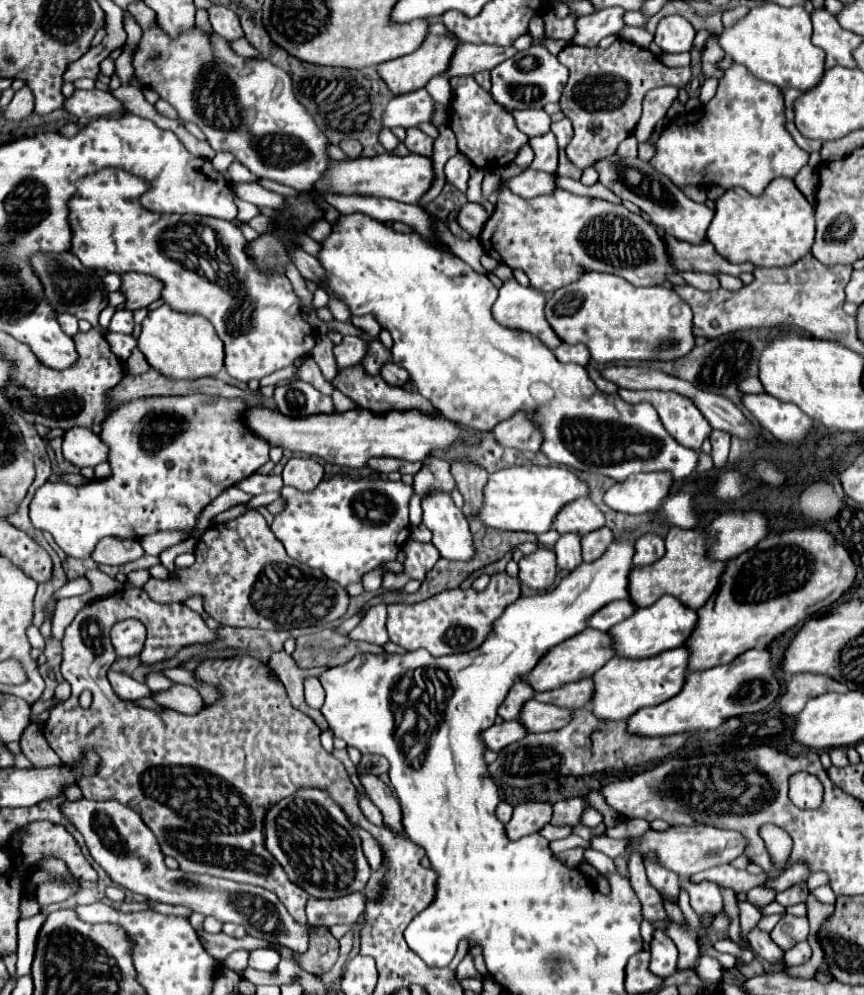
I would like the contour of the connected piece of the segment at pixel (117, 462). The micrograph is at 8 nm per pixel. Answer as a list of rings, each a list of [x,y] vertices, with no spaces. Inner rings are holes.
[[[189,394],[189,396],[147,396],[147,398],[137,398],[137,400],[129,400],[119,404],[115,410],[109,412],[109,416],[105,418],[105,422],[101,424],[101,440],[109,446],[109,464],[113,474],[105,480],[95,480],[87,486],[71,486],[67,482],[47,482],[43,484],[33,502],[31,502],[31,522],[35,528],[51,532],[51,536],[55,538],[55,542],[59,544],[59,548],[75,558],[89,558],[95,544],[105,538],[105,536],[115,536],[115,538],[143,538],[147,534],[153,532],[161,532],[161,530],[191,530],[197,522],[199,512],[211,502],[215,500],[223,490],[231,488],[233,484],[241,482],[243,478],[251,476],[257,472],[257,468],[261,468],[265,462],[269,462],[269,444],[265,444],[265,440],[261,440],[259,436],[253,436],[253,432],[247,432],[245,428],[245,420],[241,422],[241,412],[245,412],[247,404],[241,404],[241,400],[221,400],[221,396],[201,396],[201,394]],[[167,462],[173,462],[173,468],[167,468]]]

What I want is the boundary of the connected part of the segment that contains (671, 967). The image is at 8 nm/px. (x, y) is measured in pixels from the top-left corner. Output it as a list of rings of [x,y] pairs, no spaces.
[[[655,930],[653,940],[651,940],[651,962],[649,970],[661,978],[671,976],[677,970],[677,960],[675,960],[675,944],[669,940],[665,930]]]

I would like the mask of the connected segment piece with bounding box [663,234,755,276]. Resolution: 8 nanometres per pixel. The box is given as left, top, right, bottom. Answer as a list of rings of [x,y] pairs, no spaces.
[[[669,234],[663,236],[665,244],[669,244],[669,252],[673,252],[673,268],[677,270],[693,270],[693,272],[709,272],[709,274],[717,274],[717,272],[725,272],[731,276],[739,276],[743,272],[753,272],[753,264],[745,262],[745,264],[733,264],[729,260],[725,260],[723,256],[719,256],[713,248],[711,242],[705,244],[689,244],[683,240],[677,240]]]

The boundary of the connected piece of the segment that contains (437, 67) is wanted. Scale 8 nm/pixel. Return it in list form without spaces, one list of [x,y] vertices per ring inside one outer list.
[[[437,16],[435,20],[431,20],[433,24],[429,26],[429,34],[425,38],[425,42],[421,44],[421,48],[417,48],[413,54],[407,54],[407,56],[401,56],[401,58],[395,58],[395,60],[389,60],[389,62],[383,62],[379,66],[379,76],[389,84],[389,90],[399,96],[399,94],[407,94],[407,92],[413,92],[413,90],[419,90],[423,88],[433,76],[443,76],[451,64],[451,58],[453,58],[453,52],[455,48],[461,44],[447,28],[443,22],[439,22],[441,18]]]

